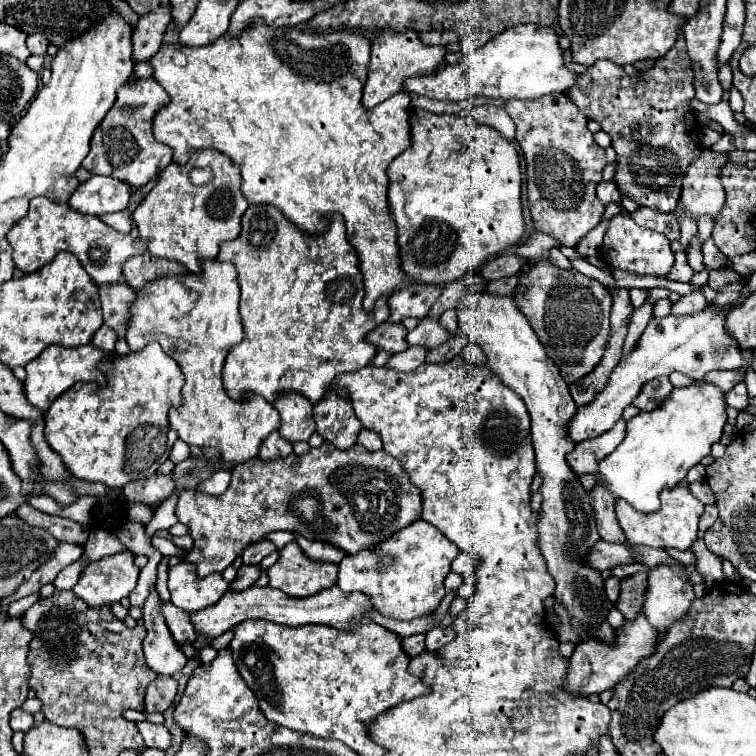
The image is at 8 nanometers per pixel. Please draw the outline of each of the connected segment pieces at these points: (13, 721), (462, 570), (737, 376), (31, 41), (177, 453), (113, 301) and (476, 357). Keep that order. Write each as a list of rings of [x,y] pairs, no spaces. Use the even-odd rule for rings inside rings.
[[[14,709],[14,711],[10,713],[10,727],[12,727],[14,731],[28,731],[32,725],[34,725],[32,713],[28,713],[28,711],[24,711],[24,709]]]
[[[460,551],[460,553],[456,555],[456,559],[452,561],[452,571],[460,573],[462,577],[468,575],[468,573],[474,573],[476,569],[478,569],[478,559],[476,559],[472,553]]]
[[[712,371],[708,373],[708,377],[704,377],[704,381],[722,387],[722,391],[730,391],[742,379],[744,379],[744,371]]]
[[[40,33],[28,35],[28,49],[32,55],[46,55],[46,47],[48,47],[48,41],[44,35]]]
[[[178,439],[178,441],[174,443],[174,449],[172,449],[172,453],[170,453],[170,459],[172,459],[174,463],[180,463],[180,461],[184,461],[186,457],[190,457],[190,447],[188,447],[182,439]]]
[[[110,283],[98,285],[100,301],[102,301],[102,315],[104,323],[112,327],[118,337],[126,335],[128,327],[128,307],[134,301],[134,289],[126,283]]]
[[[472,343],[472,345],[468,345],[462,353],[460,353],[460,357],[464,357],[468,363],[476,363],[476,365],[486,365],[486,357],[484,357],[484,353],[482,353],[482,349],[476,345],[476,343]]]

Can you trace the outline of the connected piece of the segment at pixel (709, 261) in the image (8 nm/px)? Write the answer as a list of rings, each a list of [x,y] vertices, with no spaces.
[[[709,238],[702,246],[704,264],[707,270],[723,267],[727,258],[719,251],[712,238]]]

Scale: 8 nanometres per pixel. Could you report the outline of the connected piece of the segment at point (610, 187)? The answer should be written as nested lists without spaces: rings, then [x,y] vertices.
[[[600,181],[600,185],[598,185],[598,197],[600,197],[600,201],[602,201],[604,205],[608,205],[608,203],[612,203],[612,201],[620,203],[624,195],[618,191],[618,187],[616,187],[614,181]]]

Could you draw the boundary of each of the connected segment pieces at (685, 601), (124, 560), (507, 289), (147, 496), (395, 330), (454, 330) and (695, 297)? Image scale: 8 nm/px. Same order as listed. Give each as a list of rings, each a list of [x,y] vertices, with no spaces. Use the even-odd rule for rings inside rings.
[[[664,563],[648,573],[648,593],[642,613],[660,633],[666,633],[670,625],[680,621],[692,601],[694,591],[688,573],[674,573]]]
[[[122,551],[90,563],[72,591],[88,605],[112,605],[130,595],[138,583],[138,573],[140,569],[134,565],[134,555]]]
[[[520,273],[512,275],[512,277],[504,277],[500,281],[490,281],[486,285],[486,289],[490,293],[496,293],[496,295],[512,295],[514,289],[516,289],[516,285],[518,285],[518,277],[520,277]]]
[[[154,473],[152,477],[136,479],[136,481],[128,483],[122,491],[128,501],[140,501],[140,503],[146,503],[152,507],[152,505],[162,503],[174,491],[174,481],[170,475]]]
[[[382,323],[376,329],[372,329],[366,335],[366,341],[372,343],[376,349],[386,351],[390,355],[400,353],[404,347],[408,347],[406,343],[406,329],[404,325],[392,325],[392,323]]]
[[[454,309],[446,311],[446,313],[440,317],[440,325],[442,325],[450,335],[458,335],[458,317],[456,317],[456,311],[454,311]]]
[[[694,289],[690,295],[680,297],[674,305],[672,305],[672,315],[694,315],[700,313],[706,307],[706,297],[700,289]]]

